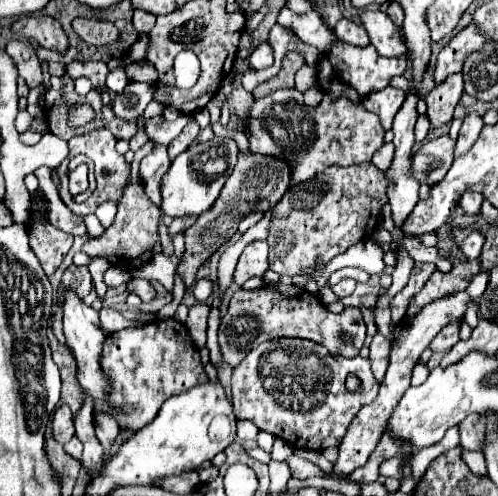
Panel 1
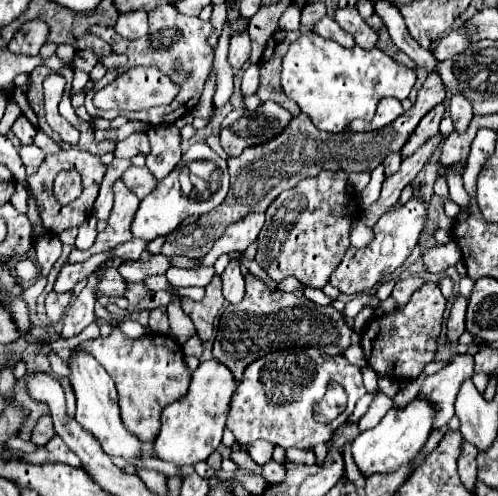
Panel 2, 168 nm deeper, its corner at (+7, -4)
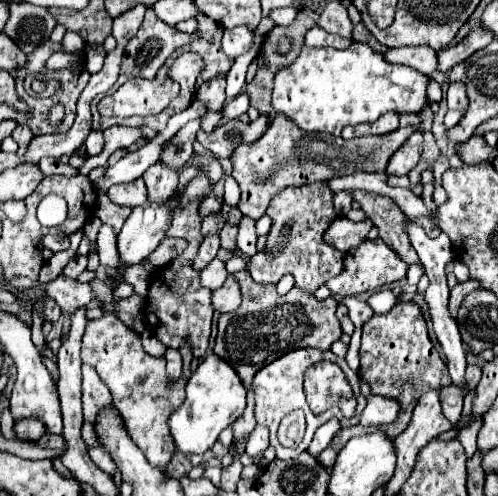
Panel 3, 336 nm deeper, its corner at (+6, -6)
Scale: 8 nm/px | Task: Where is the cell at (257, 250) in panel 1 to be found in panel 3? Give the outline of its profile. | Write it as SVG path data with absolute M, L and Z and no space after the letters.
M233 274L227 276L225 284L213 290L213 306L217 312L233 312L241 304L241 288Z

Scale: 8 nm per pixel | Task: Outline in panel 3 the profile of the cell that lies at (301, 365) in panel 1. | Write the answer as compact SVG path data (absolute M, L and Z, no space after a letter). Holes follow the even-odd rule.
M317 348L293 350L293 352L285 354L285 356L281 356L279 360L267 364L265 368L261 368L261 370L255 374L255 378L253 378L255 420L257 420L257 424L269 428L269 432L271 432L271 446L277 450L277 458L279 458L279 460L297 458L301 452L305 452L307 446L309 446L309 442L311 442L311 438L313 438L313 434L315 434L315 430L317 430L321 424L325 424L329 418L337 418L341 426L355 426L355 424L359 424L359 414L361 414L363 408L365 408L365 396L363 396L361 390L359 390L359 376L347 366L345 358L337 358L335 354L333 354L333 362L341 366L341 370L345 372L345 376L347 376L347 380L349 380L349 384L351 384L351 388L353 388L353 394L355 394L355 398L357 398L357 410L355 410L353 418L345 418L337 408L331 408L331 412L323 412L321 416L315 416L315 414L307 408L307 400L305 400L305 392L303 392L303 376L305 376L305 370L307 370L309 366L325 360L325 358L327 358L327 354L321 352L321 350L317 350ZM297 408L301 408L301 410L305 412L305 418L307 418L305 440L303 440L295 450L291 450L291 448L281 448L281 444L279 444L279 440L277 440L277 426L279 426L283 414L289 414L289 412L293 412L293 410L297 410Z

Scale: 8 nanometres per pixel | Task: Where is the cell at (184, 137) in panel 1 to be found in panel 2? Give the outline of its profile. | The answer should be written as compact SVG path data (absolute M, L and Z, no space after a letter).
M152 126L148 130L152 152L146 156L146 168L156 180L166 178L180 162L180 132L172 126Z

